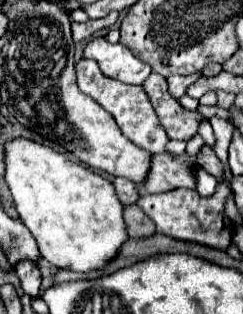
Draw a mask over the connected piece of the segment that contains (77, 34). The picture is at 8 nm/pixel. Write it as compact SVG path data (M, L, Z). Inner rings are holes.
M107 17L95 19L95 21L87 21L87 23L75 23L73 21L73 27L71 27L73 41L77 43L77 41L83 41L83 39L89 39L89 37L93 37L93 33L97 33L101 29L107 29Z

